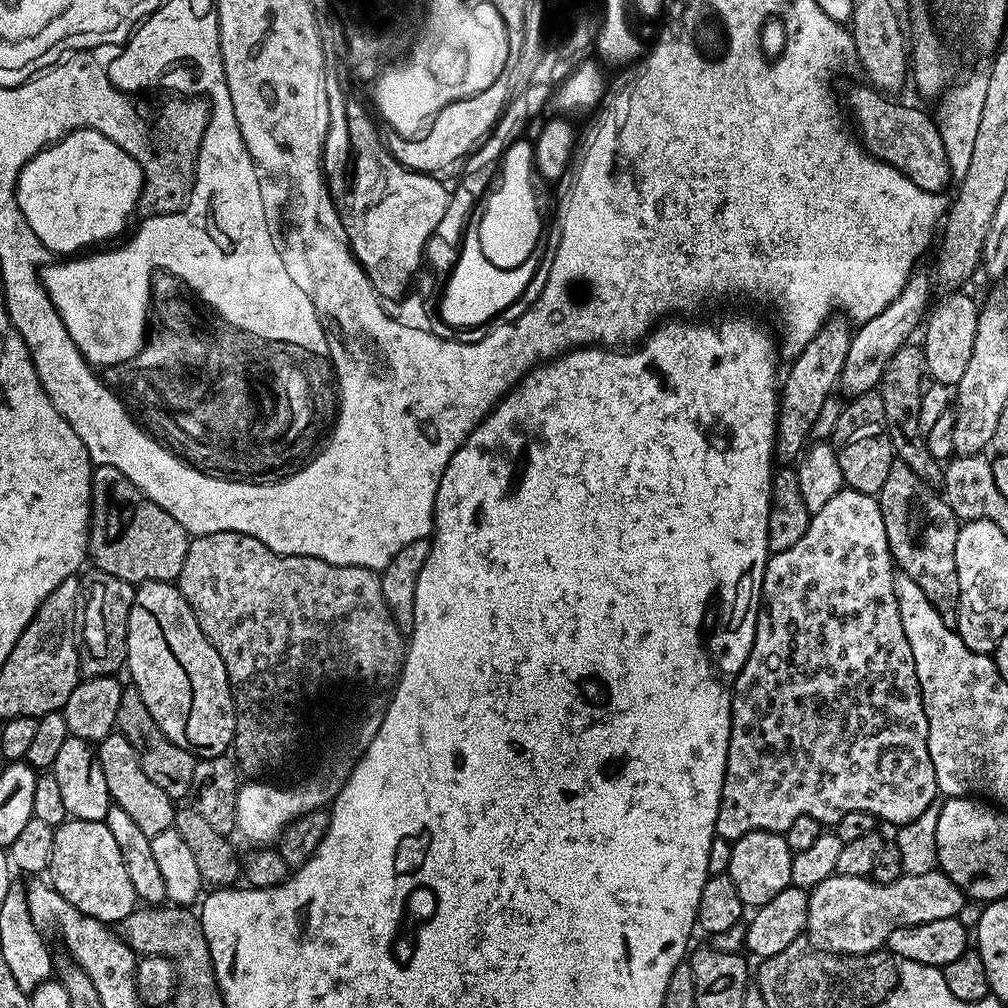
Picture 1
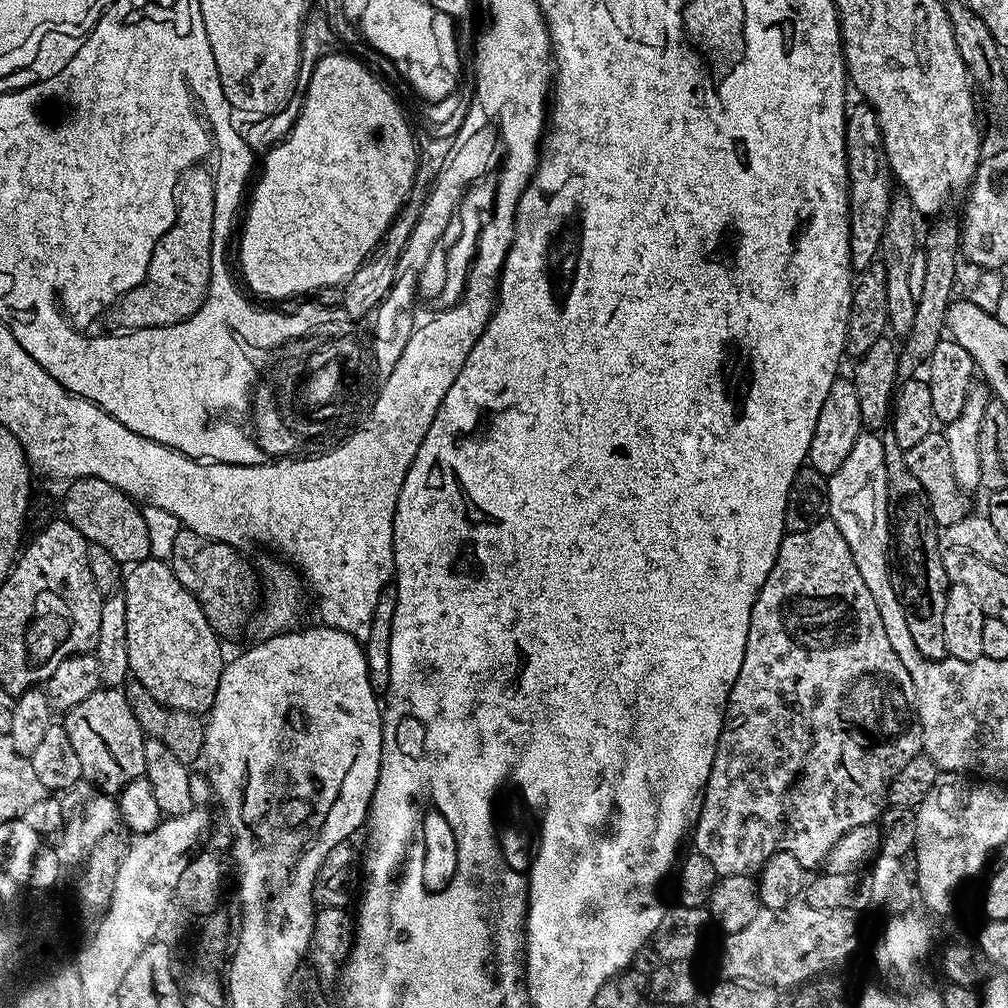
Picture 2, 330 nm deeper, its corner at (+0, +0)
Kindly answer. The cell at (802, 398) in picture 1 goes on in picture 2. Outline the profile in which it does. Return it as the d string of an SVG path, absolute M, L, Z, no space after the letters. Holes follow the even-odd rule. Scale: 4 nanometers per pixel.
M859 102L860 104L853 103L846 113L846 138L848 139L848 225L850 226L850 258L852 259L853 269L857 273L866 270L866 266L870 266L877 259L880 251L880 243L882 242L882 234L886 230L886 218L890 210L890 202L894 195L894 177L891 168L888 166L888 160L884 156L884 139L882 138L882 130L878 122L878 114L866 102Z

